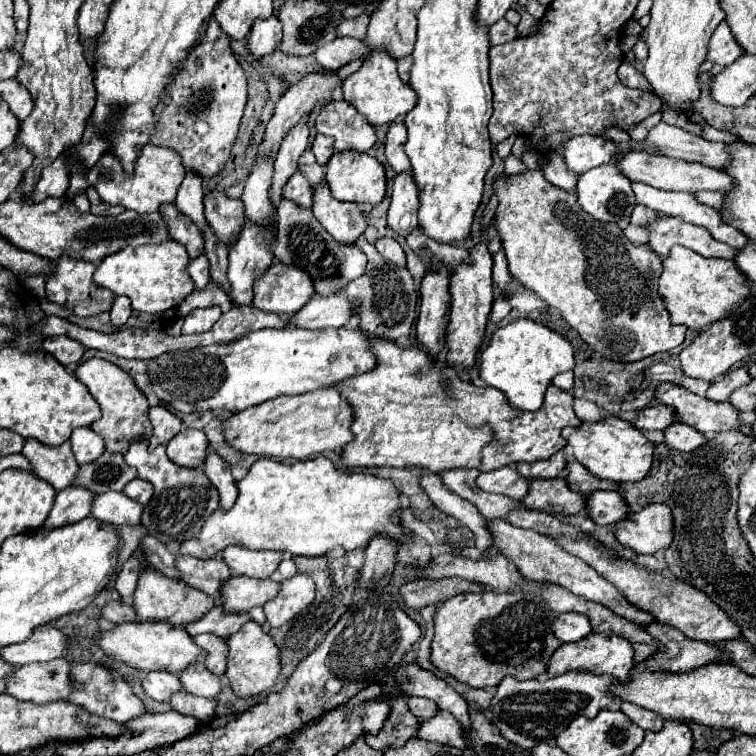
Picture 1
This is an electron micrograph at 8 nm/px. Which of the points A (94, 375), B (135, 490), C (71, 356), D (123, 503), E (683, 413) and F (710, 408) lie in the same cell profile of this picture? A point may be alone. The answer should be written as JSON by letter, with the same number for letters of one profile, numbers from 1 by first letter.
{"A":1,"B":2,"C":3,"D":4,"E":5,"F":5}

